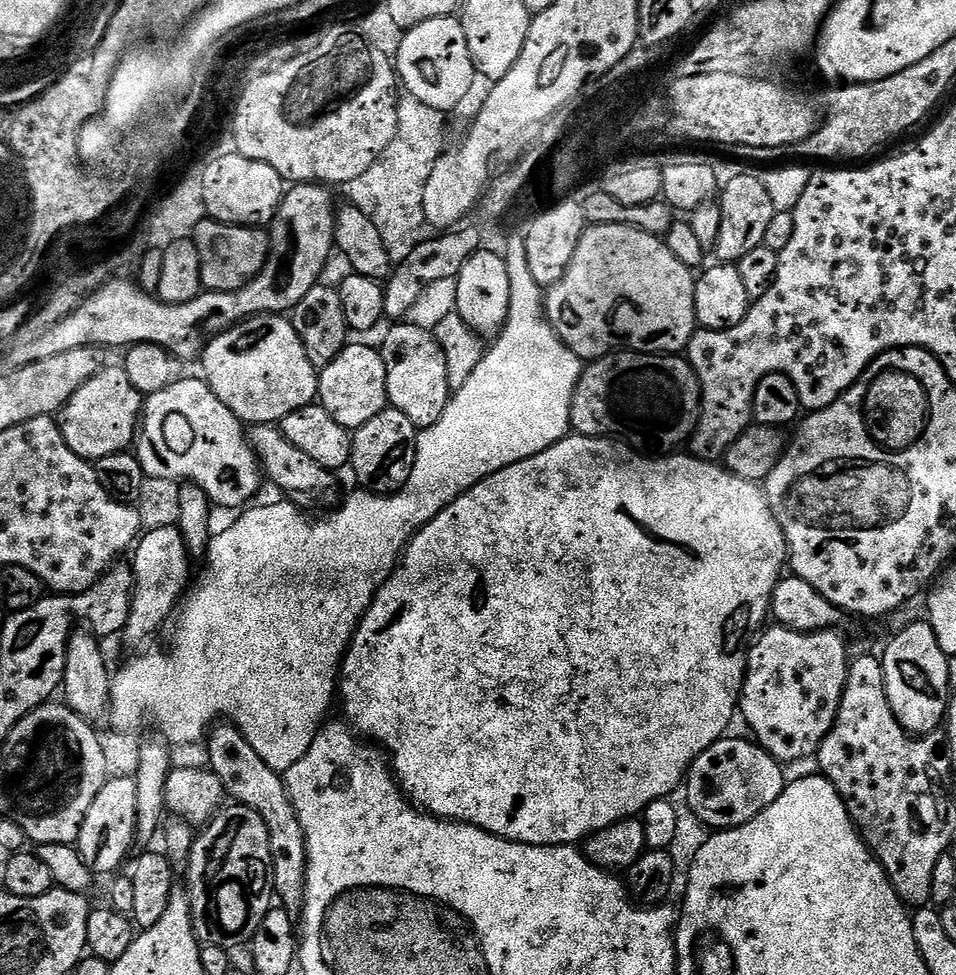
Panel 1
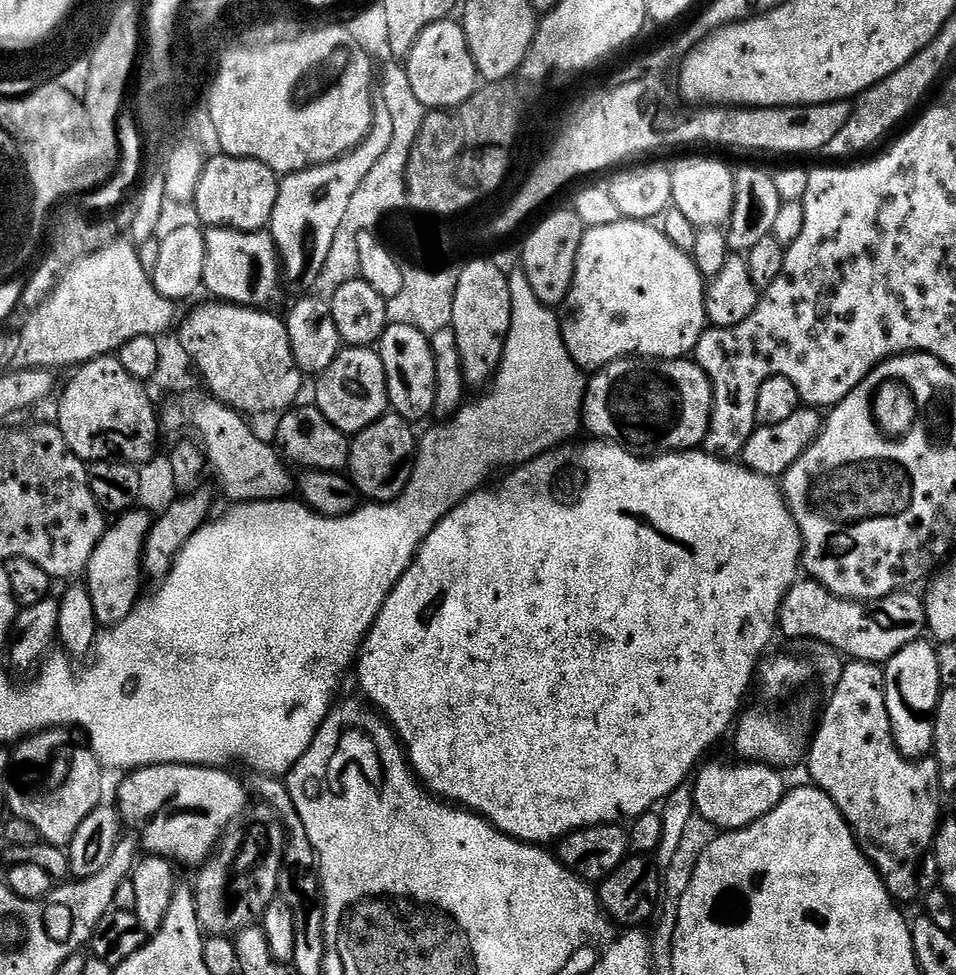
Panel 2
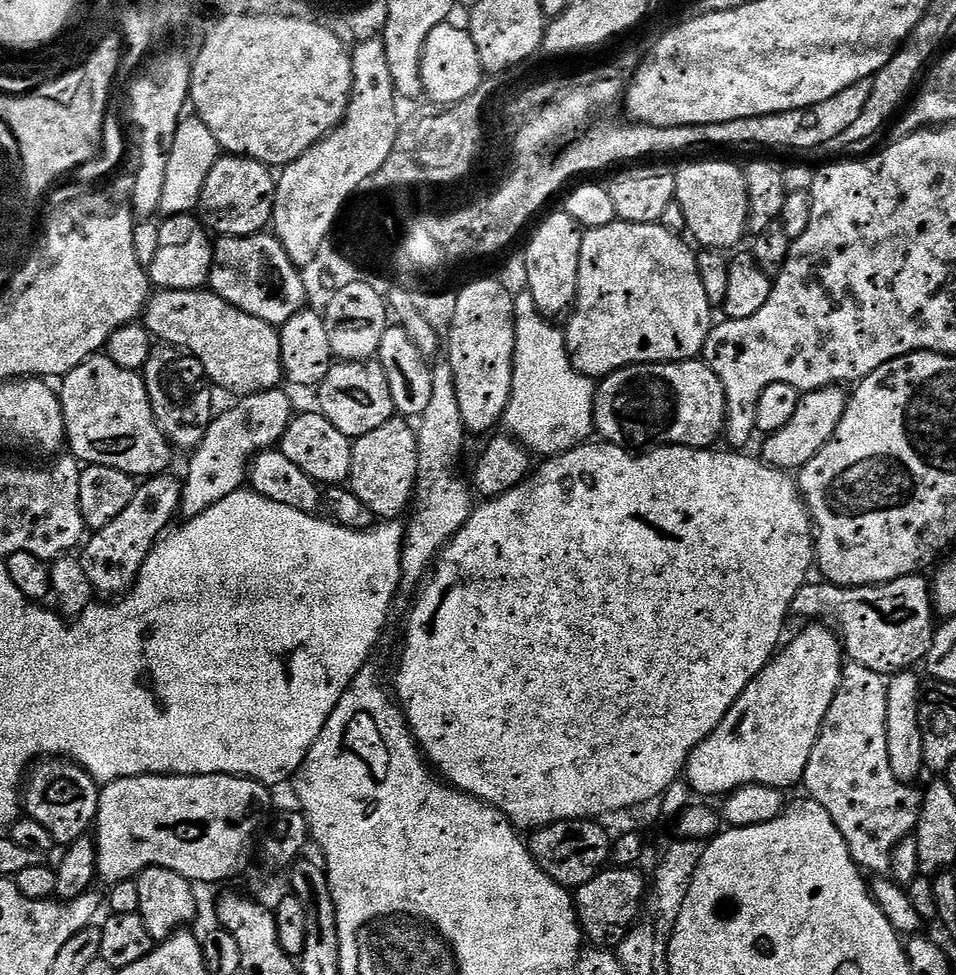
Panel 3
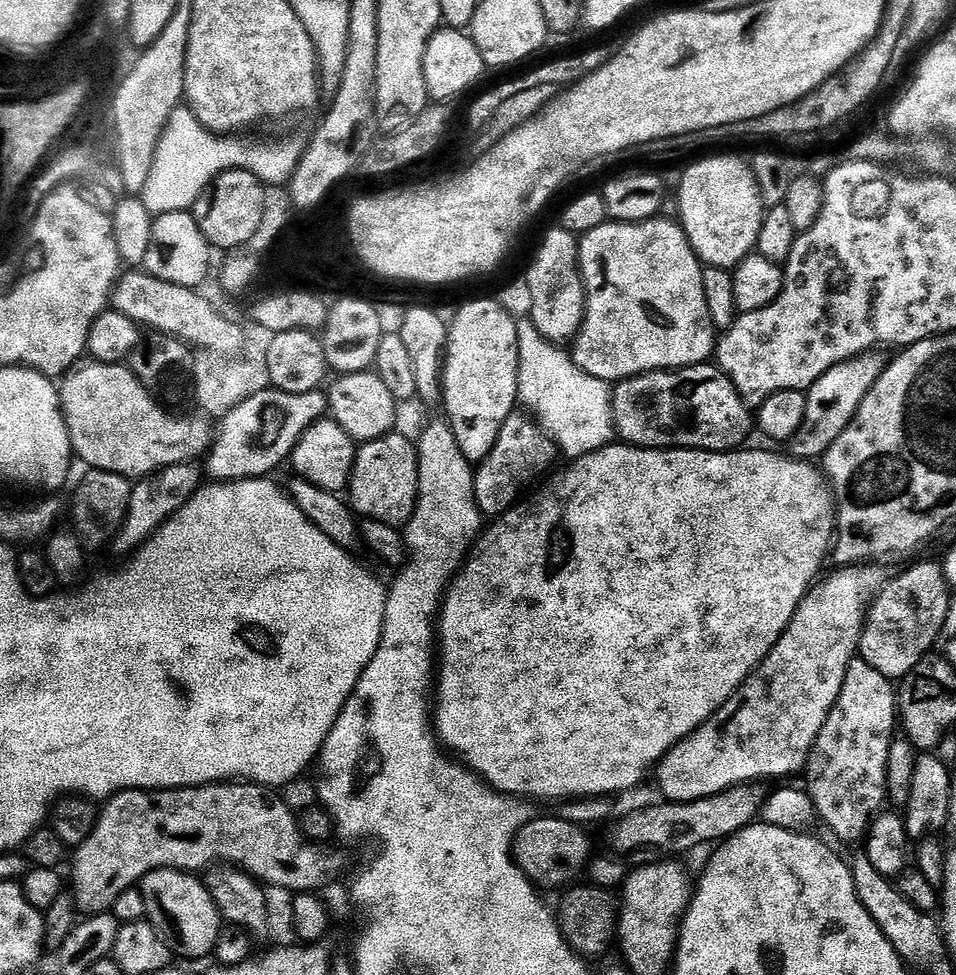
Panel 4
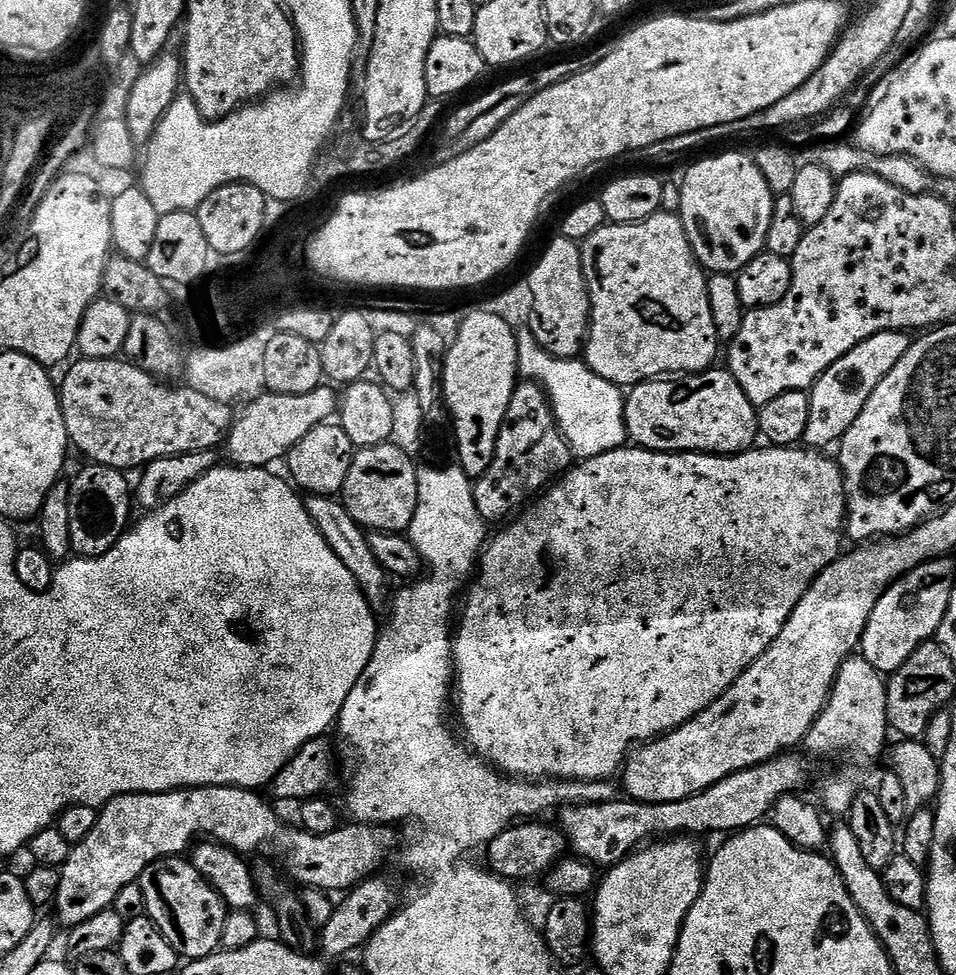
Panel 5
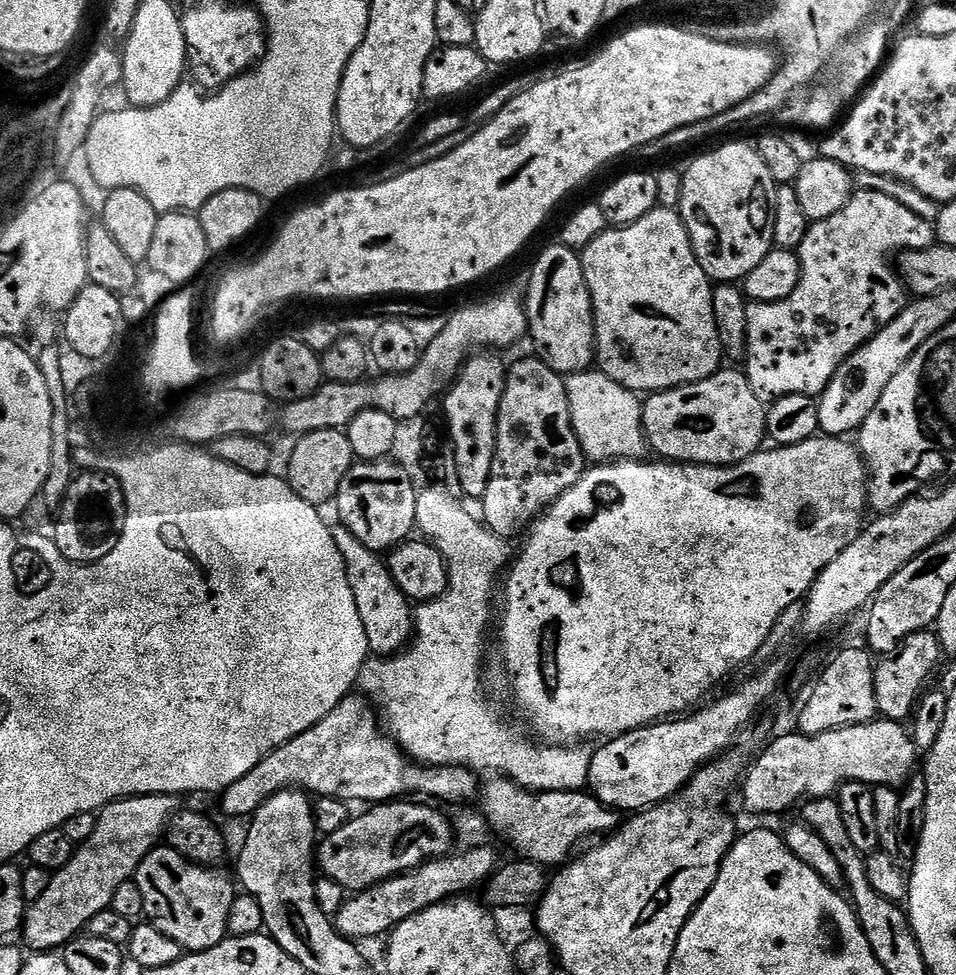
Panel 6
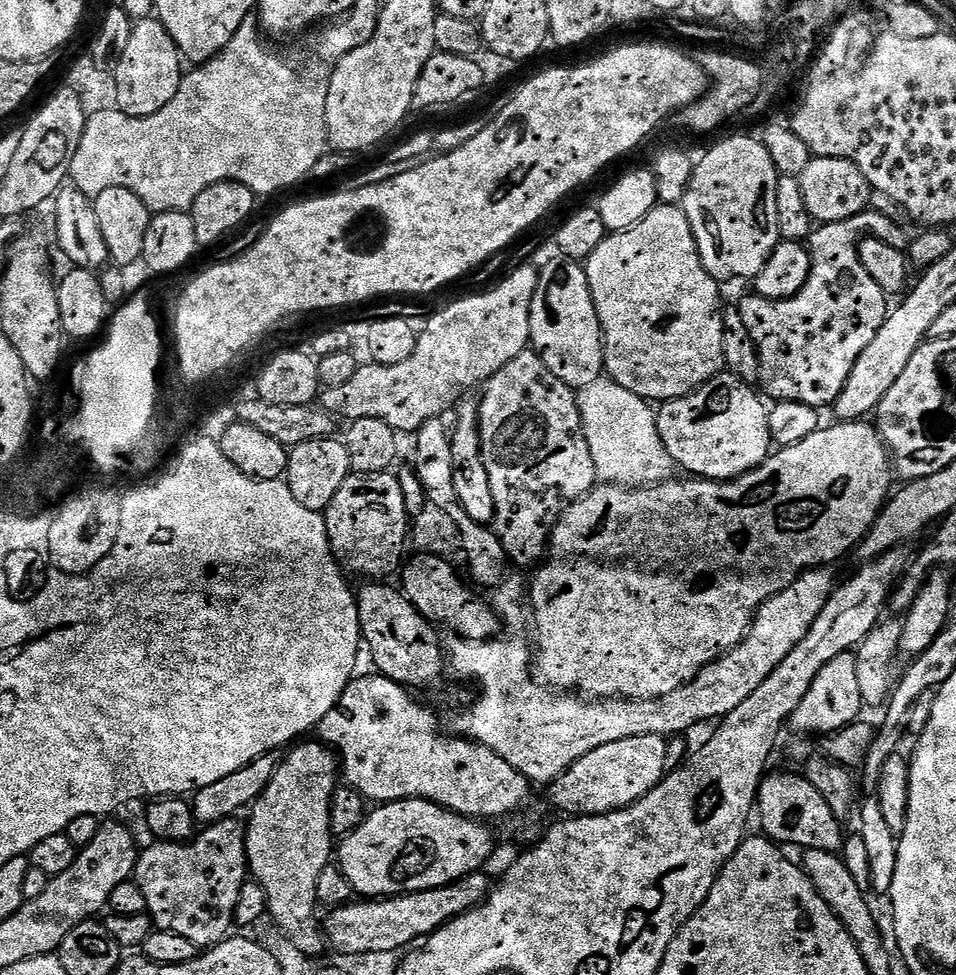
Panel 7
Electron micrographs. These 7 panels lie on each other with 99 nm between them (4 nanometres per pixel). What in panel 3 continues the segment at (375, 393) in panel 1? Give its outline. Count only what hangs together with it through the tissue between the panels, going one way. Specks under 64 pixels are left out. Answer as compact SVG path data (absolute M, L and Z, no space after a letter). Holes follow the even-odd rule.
M376 358L333 363L330 374L326 374L326 378L318 386L319 392L319 411L349 438L365 436L370 434L370 430L378 430L378 426L393 419L396 412L390 398L390 382L386 382L386 370L382 370L379 359Z

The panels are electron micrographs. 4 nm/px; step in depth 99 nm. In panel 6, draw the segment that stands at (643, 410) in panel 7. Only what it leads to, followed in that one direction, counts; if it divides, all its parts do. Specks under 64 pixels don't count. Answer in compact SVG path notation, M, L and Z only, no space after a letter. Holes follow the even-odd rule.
M599 370L573 372L566 383L572 425L585 457L592 462L640 460L646 452L641 397Z

